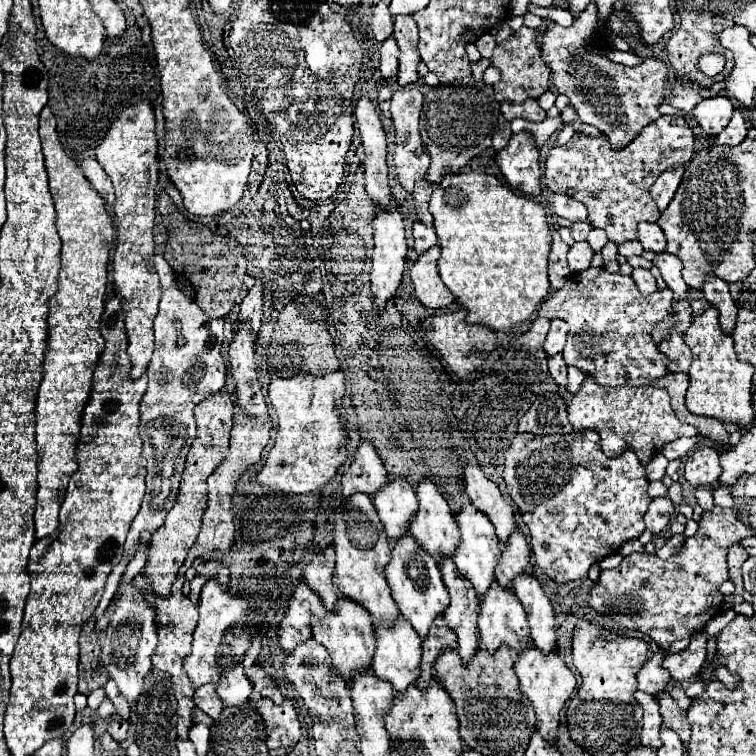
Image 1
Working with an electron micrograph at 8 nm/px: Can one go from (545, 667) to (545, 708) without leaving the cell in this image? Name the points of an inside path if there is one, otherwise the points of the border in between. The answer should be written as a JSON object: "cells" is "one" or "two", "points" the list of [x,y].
{"cells":"one","points":[[540,688]]}

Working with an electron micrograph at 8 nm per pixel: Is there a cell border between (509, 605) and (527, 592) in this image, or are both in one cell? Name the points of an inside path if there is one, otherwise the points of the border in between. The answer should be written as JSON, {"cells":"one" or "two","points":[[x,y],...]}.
{"cells":"two","points":[[513,588],[520,603],[522,603],[523,608],[526,610],[527,620],[531,629],[531,640]]}

